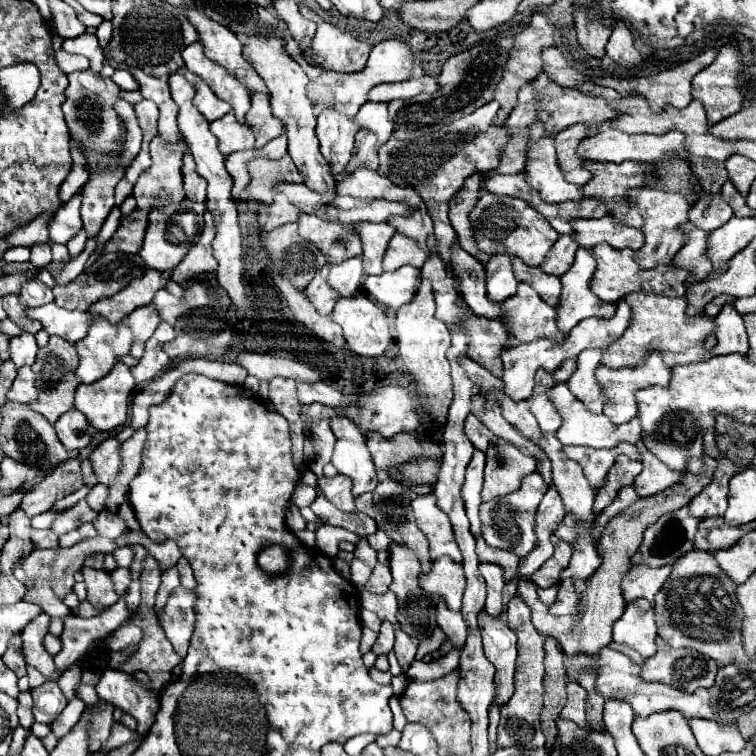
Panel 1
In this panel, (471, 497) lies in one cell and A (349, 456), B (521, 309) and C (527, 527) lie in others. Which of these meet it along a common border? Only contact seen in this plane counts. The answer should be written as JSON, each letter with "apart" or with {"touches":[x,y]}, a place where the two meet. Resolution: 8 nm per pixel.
{"A":"apart","B":"apart","C":{"touches":[479,517]}}

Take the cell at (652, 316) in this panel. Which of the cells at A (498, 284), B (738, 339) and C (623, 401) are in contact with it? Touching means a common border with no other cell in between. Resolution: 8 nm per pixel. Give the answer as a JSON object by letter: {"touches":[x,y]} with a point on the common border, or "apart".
{"A":"apart","B":{"touches":[716,326]},"C":{"touches":[640,360]}}

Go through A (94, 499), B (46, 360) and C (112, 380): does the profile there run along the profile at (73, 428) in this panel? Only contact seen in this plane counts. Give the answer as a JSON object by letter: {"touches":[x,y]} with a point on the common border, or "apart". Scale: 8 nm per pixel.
{"A":"apart","B":{"touches":[63,413]},"C":{"touches":[86,418]}}

